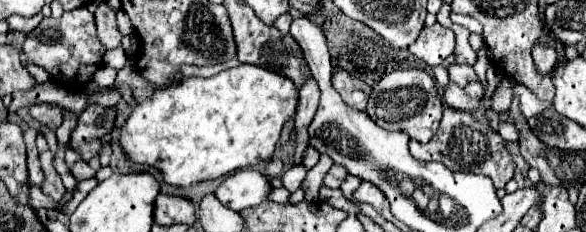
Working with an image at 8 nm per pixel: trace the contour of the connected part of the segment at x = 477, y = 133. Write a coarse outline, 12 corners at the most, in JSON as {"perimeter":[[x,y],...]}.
{"perimeter":[[444,109],[420,161],[486,175],[504,187],[516,167],[498,131],[470,111]]}

